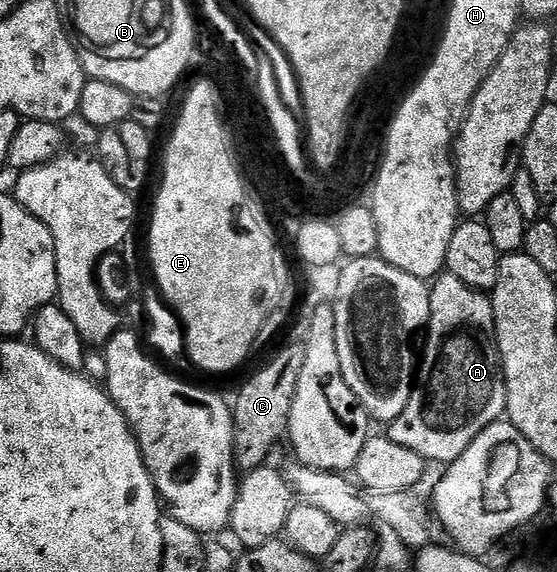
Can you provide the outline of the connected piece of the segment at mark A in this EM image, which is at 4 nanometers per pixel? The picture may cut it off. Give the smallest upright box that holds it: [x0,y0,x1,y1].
[388,273,506,465]

